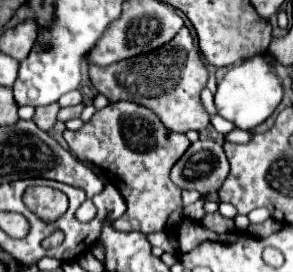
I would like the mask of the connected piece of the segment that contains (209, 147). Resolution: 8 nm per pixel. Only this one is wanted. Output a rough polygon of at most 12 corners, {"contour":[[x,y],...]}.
{"contour":[[202,138],[170,172],[180,190],[218,192],[230,172],[218,142]]}

